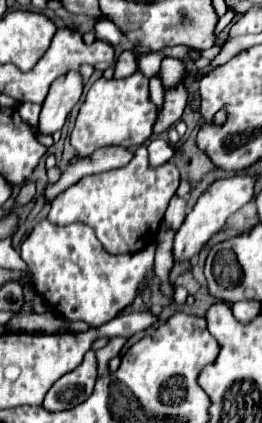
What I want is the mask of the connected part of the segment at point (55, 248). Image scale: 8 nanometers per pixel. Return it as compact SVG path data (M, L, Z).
M47 220L39 222L35 230L27 236L27 240L21 244L21 258L27 262L31 270L31 284L35 286L37 294L49 304L53 312L65 316L67 320L83 320L91 328L109 322L111 318L129 308L129 304L137 296L139 282L143 280L147 268L151 268L153 264L153 256L155 256L153 244L135 254L107 254L89 226L83 224L51 226Z

